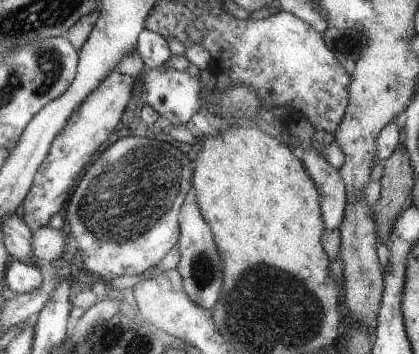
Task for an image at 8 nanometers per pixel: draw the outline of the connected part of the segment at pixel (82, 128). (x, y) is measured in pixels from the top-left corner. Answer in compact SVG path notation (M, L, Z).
M137 49L121 58L121 61L104 77L99 85L76 107L66 124L55 134L48 156L37 166L32 188L23 200L23 219L33 230L38 230L50 222L50 218L60 212L66 200L72 196L81 182L82 172L92 164L94 154L110 138L120 121L132 115L132 90L136 80L151 68L145 64Z

